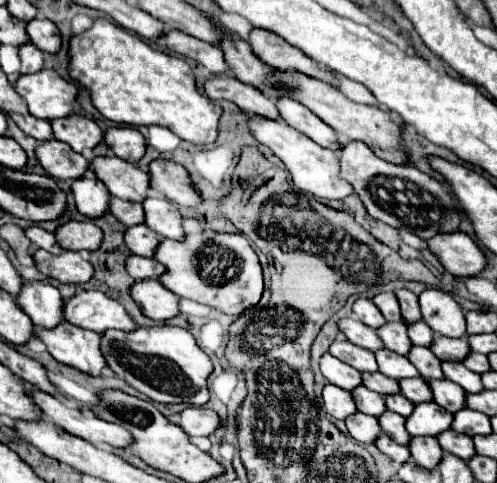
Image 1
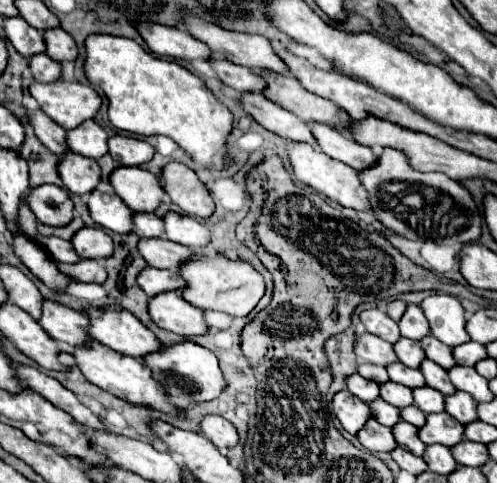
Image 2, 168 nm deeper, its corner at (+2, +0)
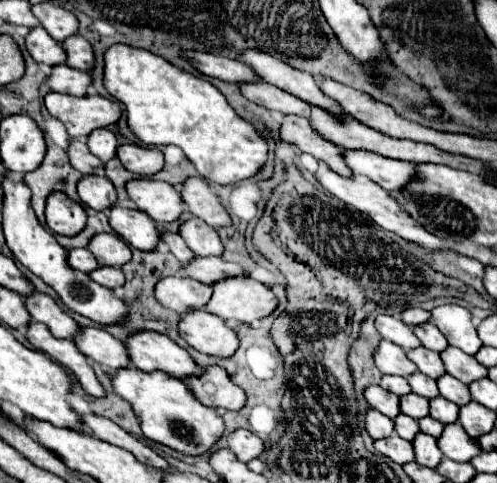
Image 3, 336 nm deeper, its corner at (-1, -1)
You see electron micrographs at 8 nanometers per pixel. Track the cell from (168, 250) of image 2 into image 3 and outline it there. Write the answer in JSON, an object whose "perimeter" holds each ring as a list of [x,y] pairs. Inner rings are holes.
{"perimeter":[[[195,257],[187,267],[185,275],[191,279],[197,279],[201,283],[213,285],[217,279],[229,279],[229,277],[239,277],[245,275],[241,265],[227,263],[221,257]]]}

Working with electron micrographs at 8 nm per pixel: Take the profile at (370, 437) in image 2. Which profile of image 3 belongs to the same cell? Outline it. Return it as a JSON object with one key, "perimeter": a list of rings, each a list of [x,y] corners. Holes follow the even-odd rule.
{"perimeter":[[[391,435],[391,437],[387,437],[387,439],[375,441],[375,449],[377,449],[381,455],[393,459],[393,461],[399,463],[399,465],[405,465],[405,463],[415,461],[415,451],[413,451],[411,443],[407,443],[407,441],[401,439],[399,435]]]}

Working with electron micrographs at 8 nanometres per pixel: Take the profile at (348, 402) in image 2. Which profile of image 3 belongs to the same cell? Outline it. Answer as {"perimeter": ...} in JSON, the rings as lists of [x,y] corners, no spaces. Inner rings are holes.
{"perimeter":[[[371,409],[367,413],[367,419],[365,419],[365,427],[369,431],[369,435],[373,439],[385,439],[385,437],[391,437],[391,433],[395,431],[395,425],[391,419],[387,419],[383,413]]]}

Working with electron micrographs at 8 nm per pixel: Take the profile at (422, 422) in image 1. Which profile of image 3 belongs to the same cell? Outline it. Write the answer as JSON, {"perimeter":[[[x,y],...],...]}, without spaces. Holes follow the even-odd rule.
{"perimeter":[[[459,423],[445,425],[445,431],[437,439],[437,443],[439,443],[439,449],[443,451],[443,455],[457,463],[467,463],[475,455],[481,453],[479,443],[475,439],[469,439],[469,435],[463,431],[463,427]]]}

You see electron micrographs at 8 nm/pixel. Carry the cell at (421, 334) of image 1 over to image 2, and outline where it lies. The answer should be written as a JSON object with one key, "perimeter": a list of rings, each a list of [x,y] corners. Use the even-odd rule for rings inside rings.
{"perimeter":[[[432,334],[424,336],[424,338],[420,340],[420,346],[422,346],[424,354],[426,354],[430,360],[434,360],[436,364],[444,366],[444,370],[456,366],[454,358],[452,358],[452,348],[446,346],[446,344],[442,344],[442,342],[440,342],[438,338],[434,338]]]}

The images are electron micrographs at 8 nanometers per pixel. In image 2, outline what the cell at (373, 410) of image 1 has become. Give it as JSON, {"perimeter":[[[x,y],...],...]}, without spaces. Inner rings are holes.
{"perimeter":[[[378,398],[376,402],[368,402],[368,406],[370,406],[374,418],[376,418],[380,424],[388,426],[388,428],[392,428],[392,426],[400,420],[400,414],[396,412],[398,408],[392,406],[392,404],[388,404],[388,402],[384,402],[382,398]]]}

